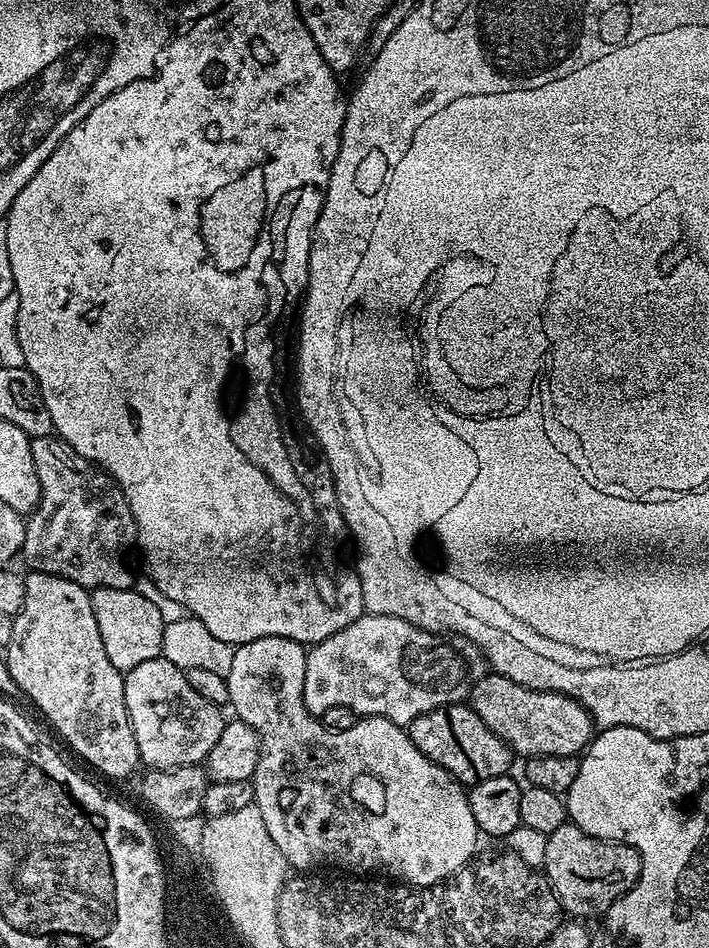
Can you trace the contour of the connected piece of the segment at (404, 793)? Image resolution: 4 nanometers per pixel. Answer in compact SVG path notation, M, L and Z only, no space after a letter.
M271 636L270 638L258 638L254 642L246 642L239 645L233 651L232 665L227 674L228 682L228 704L230 708L233 708L235 719L246 722L246 726L250 726L256 732L256 735L260 738L260 753L258 754L258 762L256 763L256 769L252 775L250 781L250 796L254 801L256 808L262 810L262 822L266 822L266 830L270 830L270 838L274 838L274 846L278 846L278 850L283 854L285 860L289 865L296 866L296 864L309 864L310 867L316 868L319 864L345 864L347 871L352 874L366 874L362 872L391 872L397 881L403 882L409 886L415 886L417 888L430 888L433 884L439 884L448 879L449 876L456 875L461 868L465 867L477 855L476 852L476 836L478 837L478 829L474 822L474 813L470 811L470 802L468 801L468 794L465 785L461 784L459 780L455 780L446 770L442 770L442 766L438 766L434 762L430 762L430 758L426 758L426 754L422 754L422 750L418 750L418 746L414 746L411 735L401 725L390 722L386 718L381 716L365 716L357 719L354 726L350 726L350 730L342 730L341 732L335 732L330 730L322 723L317 717L311 716L306 710L304 705L304 679L306 678L306 662L308 661L308 654L305 645L294 642L290 638L278 638L277 636Z

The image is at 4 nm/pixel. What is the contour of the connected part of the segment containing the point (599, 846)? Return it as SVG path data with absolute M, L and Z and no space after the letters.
M566 822L558 826L558 830L547 833L546 858L542 865L542 871L548 877L548 883L556 891L560 903L565 909L573 912L573 917L592 916L603 914L618 898L622 898L636 883L640 877L640 855L628 844L621 844L615 840L600 840L597 836L586 834L577 824Z

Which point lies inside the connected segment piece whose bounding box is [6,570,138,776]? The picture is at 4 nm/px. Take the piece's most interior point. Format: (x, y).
(56, 656)

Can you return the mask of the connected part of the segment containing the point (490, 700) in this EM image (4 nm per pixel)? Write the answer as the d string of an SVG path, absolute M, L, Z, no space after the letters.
M481 675L472 685L467 703L490 731L508 743L517 757L576 756L594 739L592 715L577 700L561 692L535 692L505 676Z

